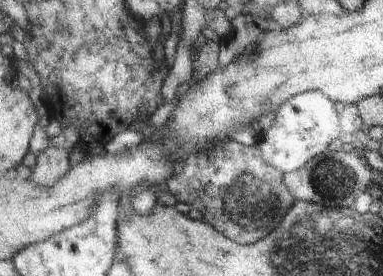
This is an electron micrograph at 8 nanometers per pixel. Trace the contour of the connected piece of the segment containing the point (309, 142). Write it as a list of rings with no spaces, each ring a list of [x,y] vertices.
[[[321,90],[302,92],[286,101],[278,109],[276,119],[267,132],[261,132],[259,147],[264,151],[264,158],[283,173],[296,172],[311,160],[325,153],[333,141],[344,133],[342,117],[337,113],[335,102]]]

